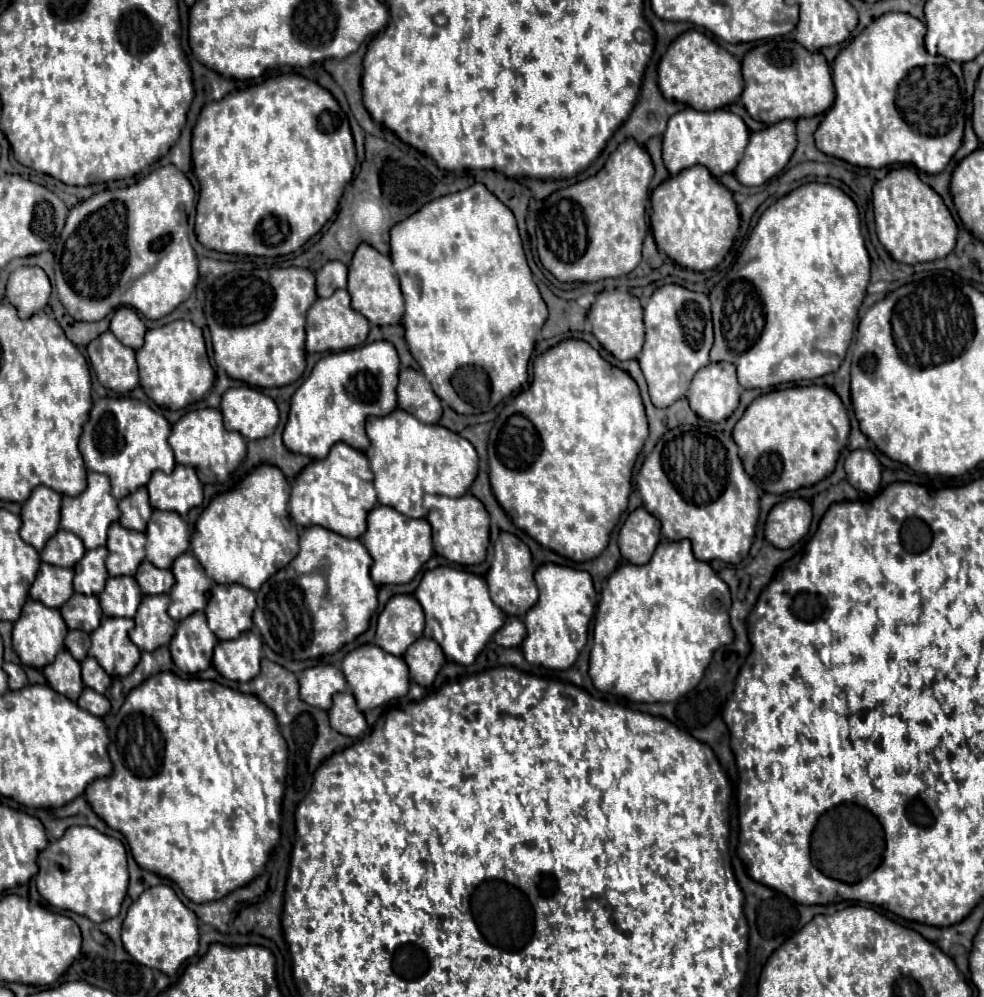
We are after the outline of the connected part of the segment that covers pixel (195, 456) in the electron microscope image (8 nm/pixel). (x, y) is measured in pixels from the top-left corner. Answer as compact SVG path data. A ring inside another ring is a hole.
M196 409L186 413L168 437L178 465L192 465L202 483L224 483L246 459L246 441L240 433L226 431L218 409Z

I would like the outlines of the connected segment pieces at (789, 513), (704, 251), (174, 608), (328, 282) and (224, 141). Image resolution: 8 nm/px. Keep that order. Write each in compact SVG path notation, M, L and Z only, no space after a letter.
M792 497L772 507L766 519L764 535L774 547L790 549L808 533L810 523L812 523L810 503L800 497Z
M696 165L684 169L676 177L668 177L652 191L650 201L650 227L658 251L666 253L680 267L692 271L714 269L722 263L734 243L740 217L732 193L722 183L718 183L706 167Z
M190 551L182 553L172 565L172 573L176 583L170 593L172 603L168 607L168 615L174 621L182 621L188 613L204 611L204 605L208 603L206 593L212 587L212 579L204 573L196 557Z
M328 261L316 273L316 293L318 297L330 297L336 289L346 287L348 281L348 267L340 261Z
M278 75L260 85L230 93L220 101L212 101L202 109L198 123L192 131L192 163L194 163L194 175L198 177L198 183L200 183L200 199L198 199L198 215L196 215L198 241L204 247L220 251L220 253L278 257L278 255L288 255L288 253L300 249L334 215L338 201L342 197L342 191L344 191L346 183L352 179L356 151L354 151L354 139L352 139L348 119L328 89L324 89L318 83L308 81L300 75Z

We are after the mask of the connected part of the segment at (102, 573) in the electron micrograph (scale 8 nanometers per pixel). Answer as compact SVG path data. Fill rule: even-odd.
M106 547L86 551L82 561L74 567L74 591L76 593L100 595L104 591L104 583L108 579L106 557L108 557Z

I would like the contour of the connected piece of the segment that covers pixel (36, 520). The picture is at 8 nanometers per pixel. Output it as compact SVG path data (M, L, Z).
M40 485L22 505L20 535L36 551L44 549L48 539L56 535L60 529L60 501L62 501L60 493Z

